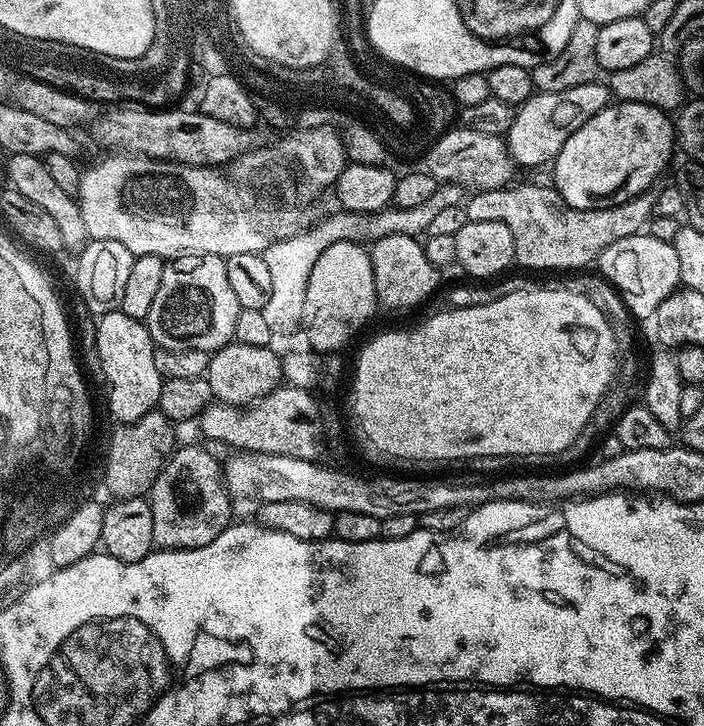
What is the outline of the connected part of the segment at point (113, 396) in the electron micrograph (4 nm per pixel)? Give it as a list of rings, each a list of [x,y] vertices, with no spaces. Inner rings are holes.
[[[107,312],[95,323],[96,356],[108,383],[108,408],[113,421],[129,424],[159,405],[162,377],[158,374],[158,366],[154,366],[156,345],[152,343],[147,323],[130,318],[125,312]]]

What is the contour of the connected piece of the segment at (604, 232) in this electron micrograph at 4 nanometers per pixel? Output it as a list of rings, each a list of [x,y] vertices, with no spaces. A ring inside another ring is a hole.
[[[517,182],[509,183],[507,186],[501,188],[485,188],[483,190],[476,190],[471,193],[464,200],[462,207],[464,210],[464,218],[467,222],[502,222],[502,226],[507,226],[510,230],[510,234],[514,234],[514,254],[516,255],[515,263],[521,264],[524,268],[568,268],[564,270],[584,270],[589,266],[587,264],[595,265],[602,250],[606,250],[606,246],[610,246],[614,242],[618,242],[618,238],[630,238],[631,236],[637,235],[641,231],[640,228],[648,219],[653,219],[653,212],[655,210],[655,198],[656,192],[649,190],[638,194],[634,198],[630,198],[626,202],[621,204],[615,204],[609,208],[591,208],[590,210],[582,210],[581,208],[575,208],[570,206],[563,200],[560,193],[556,191],[555,187],[549,186],[548,188],[544,184],[516,184]]]

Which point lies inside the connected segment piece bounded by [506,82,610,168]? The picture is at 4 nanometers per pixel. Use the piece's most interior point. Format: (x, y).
(540, 126)

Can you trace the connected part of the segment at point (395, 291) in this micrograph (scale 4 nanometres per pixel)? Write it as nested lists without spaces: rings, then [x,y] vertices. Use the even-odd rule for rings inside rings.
[[[391,233],[370,244],[372,269],[376,298],[388,308],[416,308],[423,300],[428,300],[441,287],[441,269],[432,265],[426,258],[424,245],[417,237],[402,233]]]

